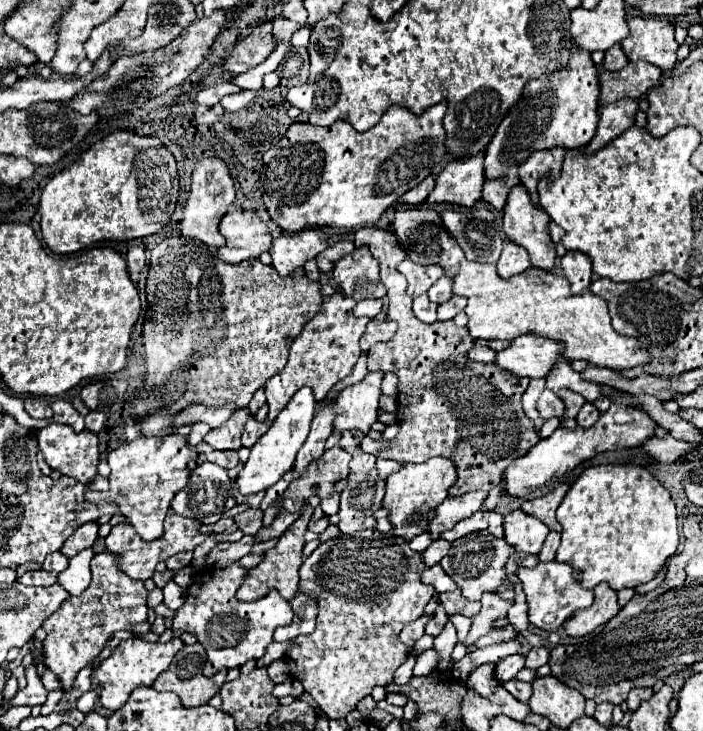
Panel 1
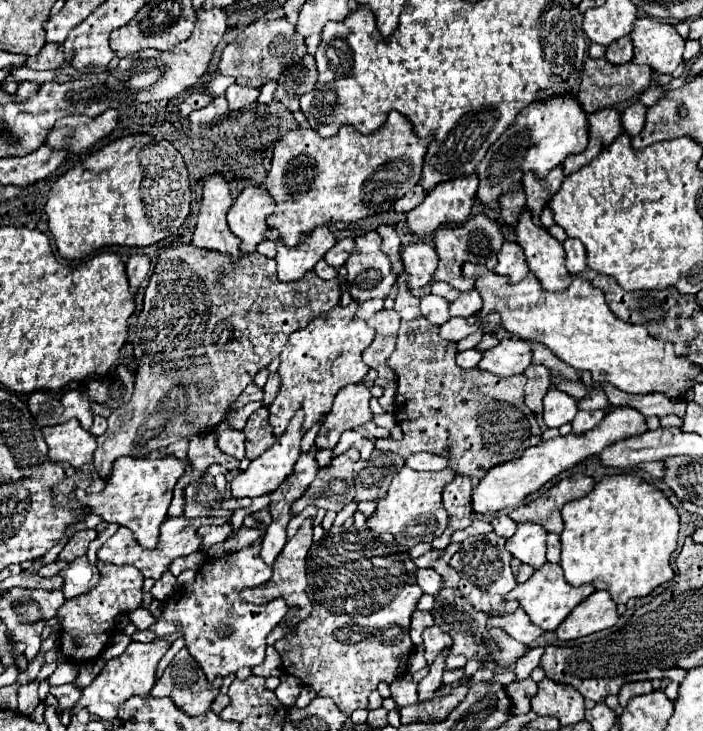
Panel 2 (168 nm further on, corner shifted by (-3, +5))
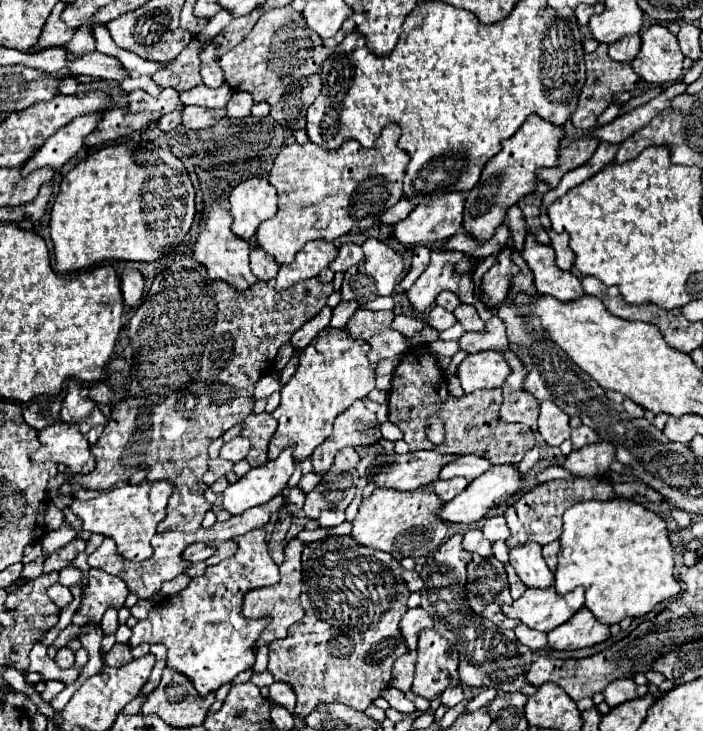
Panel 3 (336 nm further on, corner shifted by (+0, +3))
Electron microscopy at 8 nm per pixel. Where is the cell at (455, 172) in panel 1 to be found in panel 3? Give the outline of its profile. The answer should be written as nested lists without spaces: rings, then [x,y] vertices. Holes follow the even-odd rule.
[[[435,194],[431,198],[425,198],[403,222],[395,224],[395,238],[401,244],[411,244],[411,246],[419,246],[419,244],[435,244],[441,240],[451,238],[459,228],[461,228],[461,218],[463,218],[463,204],[465,204],[465,194],[441,194],[439,198],[435,198]]]

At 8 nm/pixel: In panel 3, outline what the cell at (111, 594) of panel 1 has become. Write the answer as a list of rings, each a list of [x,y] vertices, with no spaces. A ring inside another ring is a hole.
[[[91,570],[89,586],[85,588],[85,596],[77,612],[91,616],[93,624],[99,624],[107,608],[123,608],[127,594],[129,590],[123,586],[121,578],[111,578],[111,574],[103,574],[103,570]]]

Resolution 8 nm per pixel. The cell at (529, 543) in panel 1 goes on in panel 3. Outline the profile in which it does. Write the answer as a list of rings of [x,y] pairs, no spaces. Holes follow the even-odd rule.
[[[535,542],[509,550],[509,562],[527,588],[545,590],[547,586],[553,586],[553,572],[545,566],[541,546],[535,546]]]

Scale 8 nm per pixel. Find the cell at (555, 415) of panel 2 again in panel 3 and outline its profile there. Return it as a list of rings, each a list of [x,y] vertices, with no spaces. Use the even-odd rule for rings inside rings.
[[[543,402],[539,412],[539,434],[549,446],[561,446],[571,434],[569,416],[553,402]]]

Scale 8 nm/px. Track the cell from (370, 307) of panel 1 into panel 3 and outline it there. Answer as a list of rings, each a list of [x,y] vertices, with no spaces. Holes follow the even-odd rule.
[[[355,300],[351,302],[339,302],[333,308],[333,316],[331,316],[331,328],[343,328],[347,324],[347,320],[359,310],[359,304]]]

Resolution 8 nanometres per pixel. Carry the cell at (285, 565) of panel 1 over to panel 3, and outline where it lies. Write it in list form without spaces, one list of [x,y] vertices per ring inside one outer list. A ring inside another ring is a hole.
[[[291,540],[285,546],[285,562],[281,564],[281,582],[263,590],[251,590],[245,594],[243,602],[243,616],[245,618],[271,618],[267,628],[261,632],[253,648],[259,646],[269,646],[273,640],[281,640],[287,636],[287,628],[303,618],[303,608],[299,604],[299,594],[301,594],[301,552],[303,552],[303,542],[301,540]]]

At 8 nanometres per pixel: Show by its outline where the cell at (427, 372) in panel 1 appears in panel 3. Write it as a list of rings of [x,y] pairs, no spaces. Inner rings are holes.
[[[417,346],[409,352],[409,362],[401,362],[395,370],[393,382],[391,382],[391,392],[389,392],[389,420],[401,428],[405,434],[405,442],[409,444],[409,450],[435,450],[443,454],[477,454],[487,458],[491,464],[517,464],[533,446],[535,446],[535,434],[531,432],[529,426],[523,424],[511,424],[507,426],[505,422],[499,422],[499,402],[503,402],[501,390],[477,390],[475,394],[467,394],[463,398],[455,398],[447,392],[445,376],[441,368],[437,366],[435,356],[429,352],[427,346]],[[431,414],[439,414],[445,422],[445,442],[443,446],[433,446],[427,442],[425,436],[425,420]]]

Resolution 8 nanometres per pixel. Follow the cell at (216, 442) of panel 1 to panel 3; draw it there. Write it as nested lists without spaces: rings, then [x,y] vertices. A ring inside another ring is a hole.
[[[237,436],[237,438],[223,444],[221,458],[231,460],[231,462],[239,462],[239,460],[243,460],[247,456],[247,452],[249,452],[249,440],[243,438],[243,436]]]

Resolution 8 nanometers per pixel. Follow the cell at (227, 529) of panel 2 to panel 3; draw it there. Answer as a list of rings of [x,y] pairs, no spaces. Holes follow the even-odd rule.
[[[191,544],[183,550],[183,560],[187,562],[201,562],[201,560],[207,560],[209,556],[213,556],[213,548],[209,544]]]

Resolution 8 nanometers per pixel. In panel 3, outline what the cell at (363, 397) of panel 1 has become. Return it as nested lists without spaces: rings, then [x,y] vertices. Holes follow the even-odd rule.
[[[359,400],[351,408],[347,408],[339,418],[335,420],[333,434],[323,442],[323,446],[315,448],[315,454],[311,454],[313,472],[319,476],[325,476],[333,464],[335,454],[345,446],[373,446],[381,442],[381,430],[379,420],[367,406]]]

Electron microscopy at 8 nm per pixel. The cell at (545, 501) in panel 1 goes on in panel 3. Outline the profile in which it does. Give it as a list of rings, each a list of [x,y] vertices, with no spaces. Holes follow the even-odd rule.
[[[573,478],[573,480],[551,480],[541,486],[535,486],[533,490],[525,492],[521,498],[517,498],[513,504],[505,510],[505,520],[511,530],[511,536],[505,540],[507,548],[515,548],[527,542],[537,542],[541,546],[559,540],[561,536],[561,516],[567,508],[581,500],[613,500],[613,482],[607,482],[605,478]]]

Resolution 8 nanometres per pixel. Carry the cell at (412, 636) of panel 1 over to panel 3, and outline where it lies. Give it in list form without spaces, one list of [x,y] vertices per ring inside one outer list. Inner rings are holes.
[[[419,606],[413,610],[407,610],[407,614],[401,620],[401,634],[405,638],[405,644],[409,650],[415,650],[415,642],[419,636],[419,630],[423,628],[431,628],[433,626],[433,618]]]

